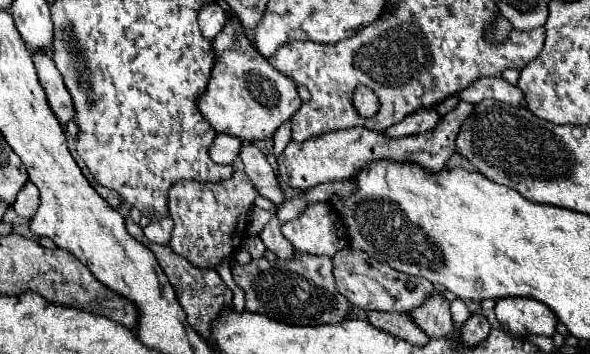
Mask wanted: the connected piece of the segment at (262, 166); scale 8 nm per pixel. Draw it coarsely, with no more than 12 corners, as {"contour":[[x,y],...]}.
{"contour":[[242,141],[244,173],[258,195],[284,203],[274,169],[254,143]]}

